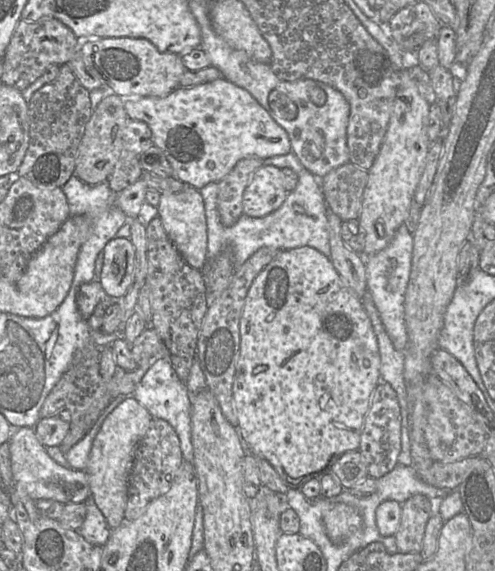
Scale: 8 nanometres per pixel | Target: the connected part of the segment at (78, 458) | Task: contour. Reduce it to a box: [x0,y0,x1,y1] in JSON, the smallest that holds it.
[65,395,127,471]

